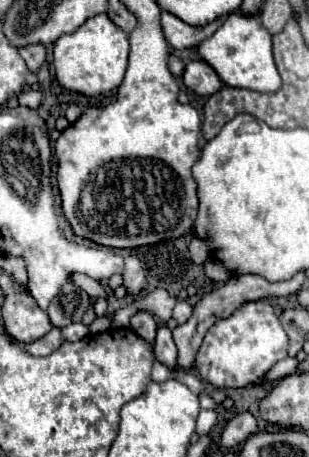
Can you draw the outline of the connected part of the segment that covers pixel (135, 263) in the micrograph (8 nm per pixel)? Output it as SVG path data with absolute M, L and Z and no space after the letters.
M135 256L125 258L123 286L129 290L129 294L137 294L141 288L145 288L145 270L141 268L141 262Z

